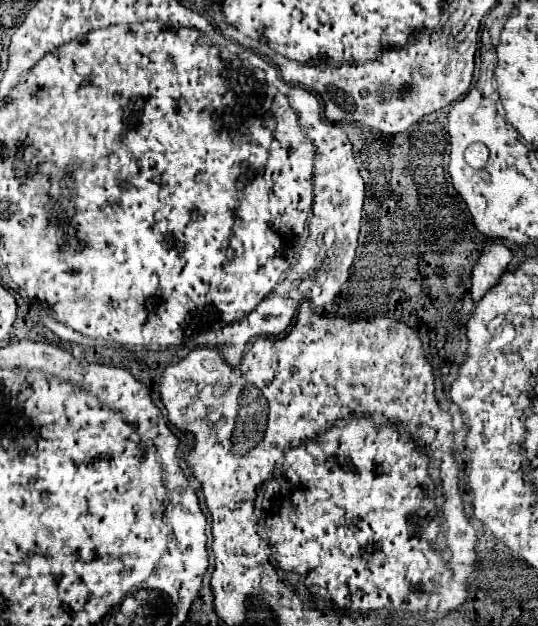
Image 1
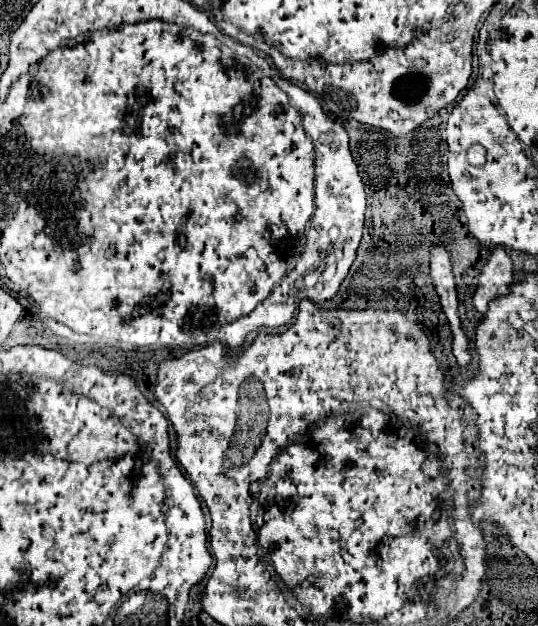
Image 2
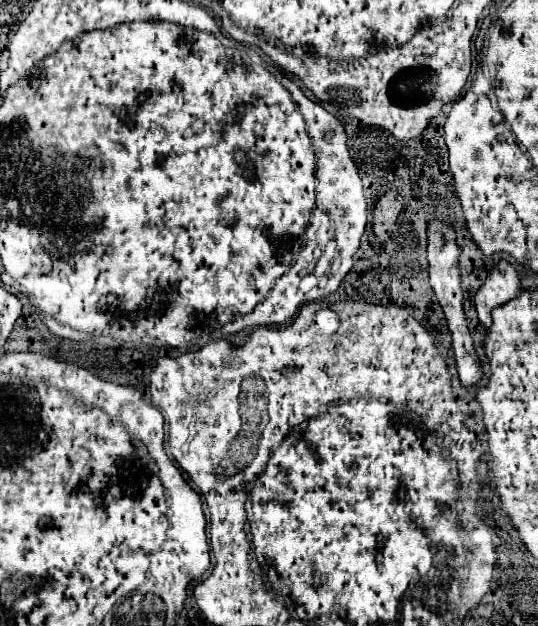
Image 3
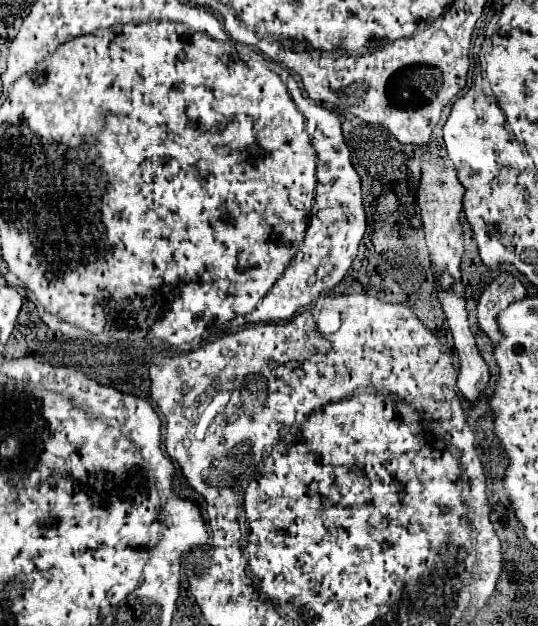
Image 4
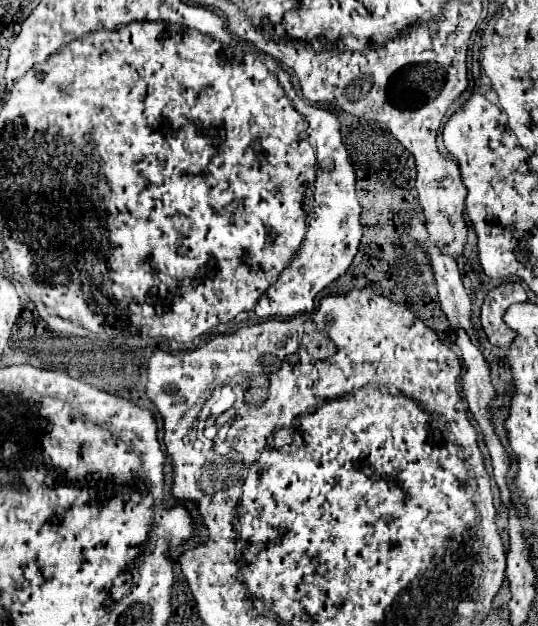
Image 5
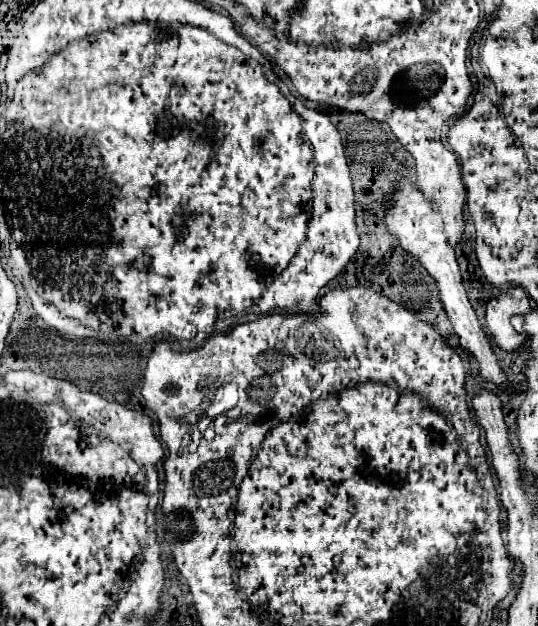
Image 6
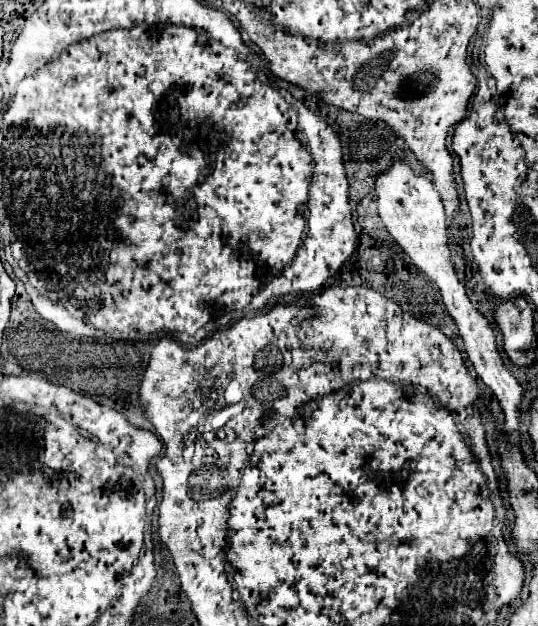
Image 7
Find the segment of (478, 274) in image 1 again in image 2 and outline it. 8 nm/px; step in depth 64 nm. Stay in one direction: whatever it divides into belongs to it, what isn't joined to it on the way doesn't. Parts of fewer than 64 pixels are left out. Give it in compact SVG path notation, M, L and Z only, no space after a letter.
M494 248L490 260L478 276L478 288L474 292L474 308L480 316L488 312L488 304L500 296L506 296L510 284L514 282L512 260L504 248Z

